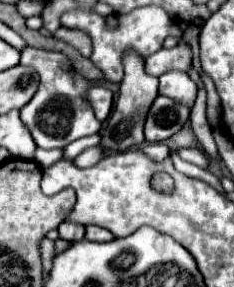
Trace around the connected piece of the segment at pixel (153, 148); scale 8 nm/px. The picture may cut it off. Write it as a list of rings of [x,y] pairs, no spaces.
[[[163,142],[146,143],[141,148],[145,156],[149,156],[153,162],[163,162],[169,156],[169,148]]]

